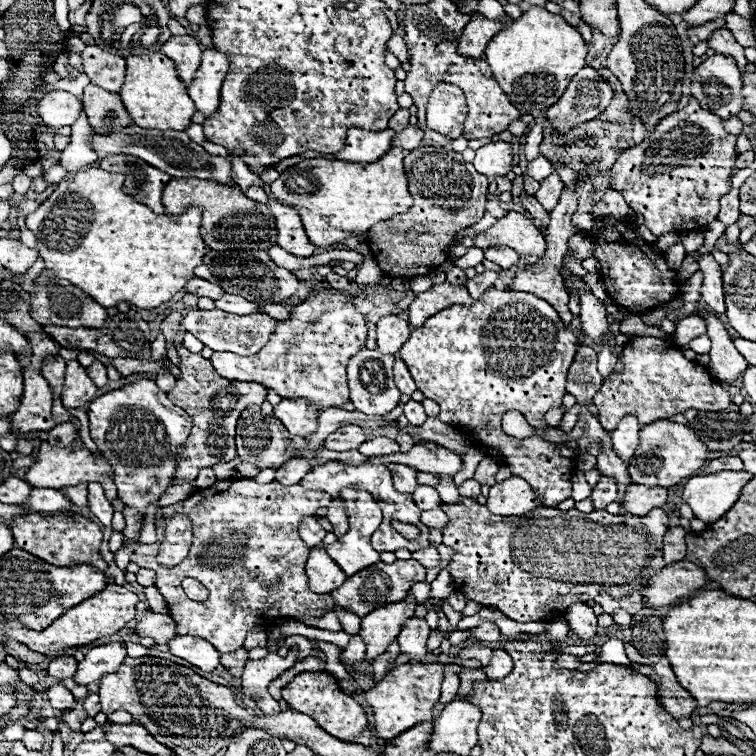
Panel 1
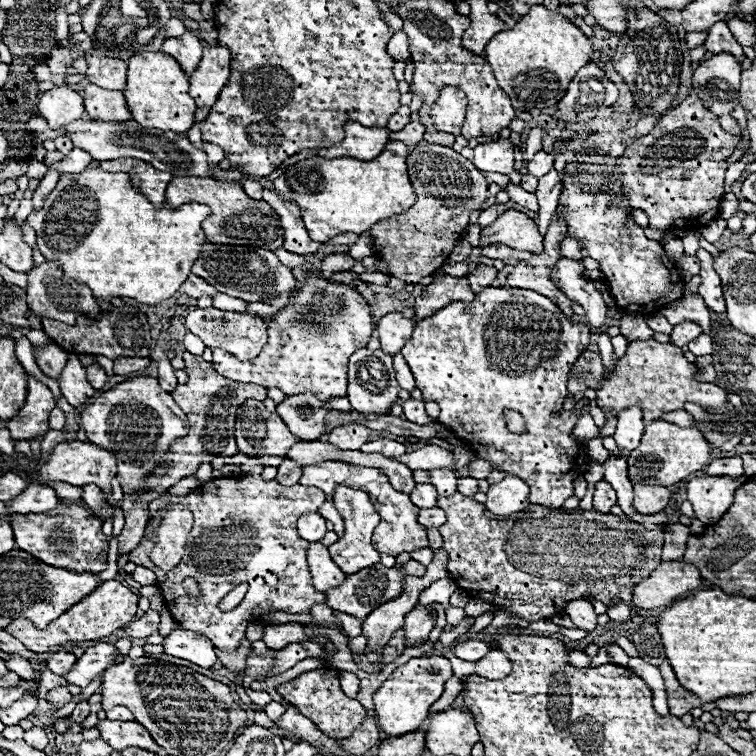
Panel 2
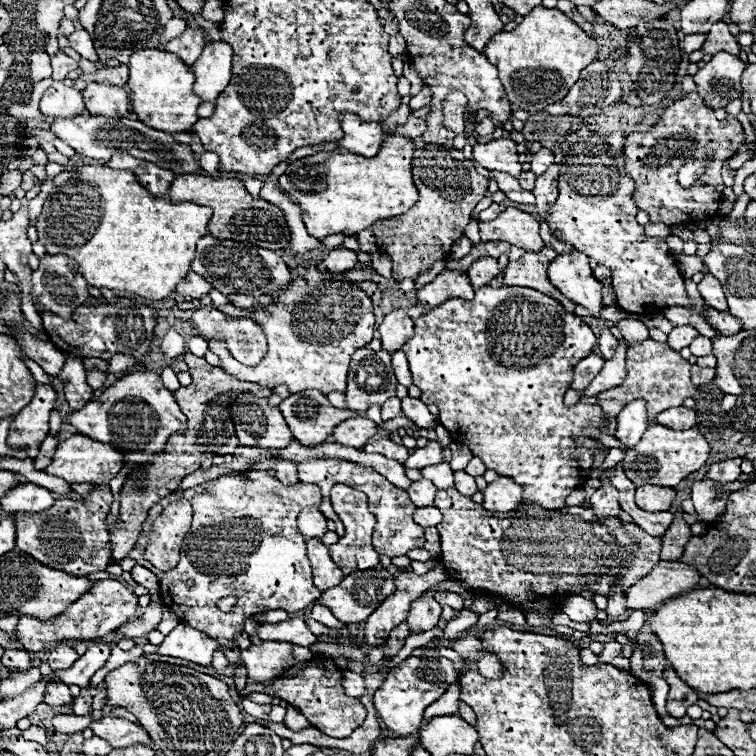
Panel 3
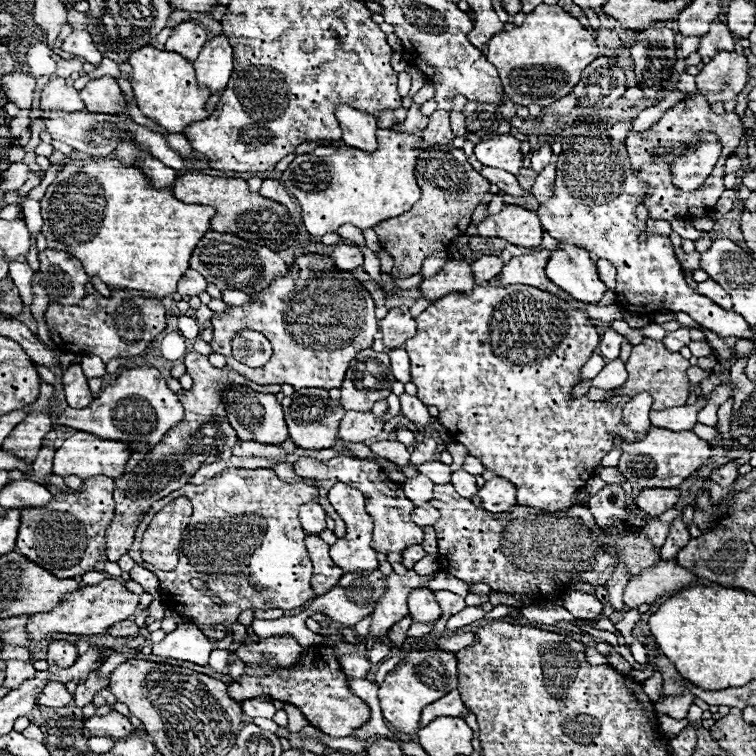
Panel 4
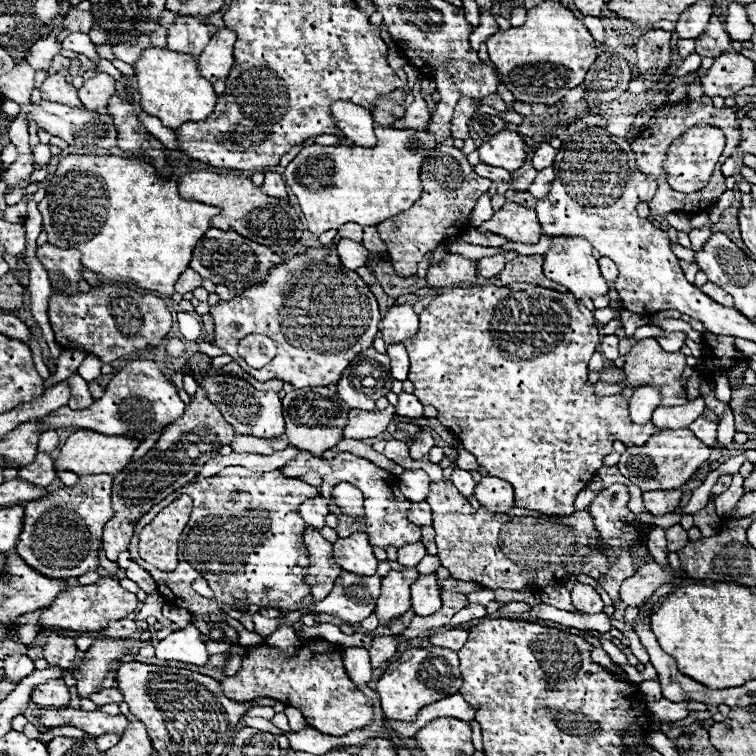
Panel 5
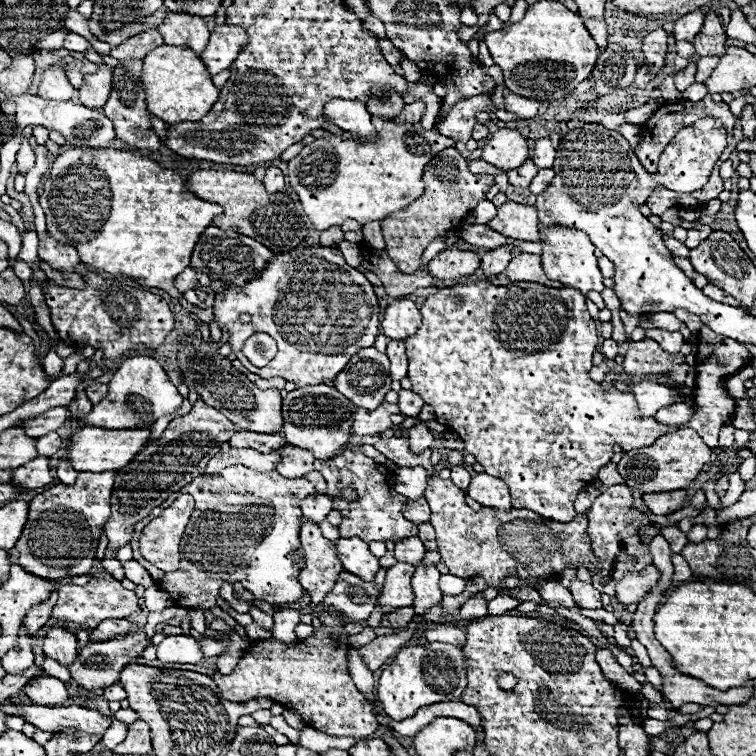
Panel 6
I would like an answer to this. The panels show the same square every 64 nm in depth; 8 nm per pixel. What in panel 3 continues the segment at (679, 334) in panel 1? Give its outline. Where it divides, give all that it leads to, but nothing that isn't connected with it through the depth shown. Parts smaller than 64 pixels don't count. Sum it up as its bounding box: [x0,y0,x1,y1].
[668,326,698,350]

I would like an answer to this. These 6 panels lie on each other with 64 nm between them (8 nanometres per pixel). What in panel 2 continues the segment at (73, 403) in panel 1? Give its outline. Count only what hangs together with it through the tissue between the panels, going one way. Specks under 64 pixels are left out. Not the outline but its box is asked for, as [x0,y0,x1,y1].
[60,354,96,408]

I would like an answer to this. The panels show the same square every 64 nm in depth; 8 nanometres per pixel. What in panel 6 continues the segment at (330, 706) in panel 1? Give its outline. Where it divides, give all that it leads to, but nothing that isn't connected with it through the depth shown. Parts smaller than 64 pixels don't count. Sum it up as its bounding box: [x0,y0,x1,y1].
[214,610,380,738]

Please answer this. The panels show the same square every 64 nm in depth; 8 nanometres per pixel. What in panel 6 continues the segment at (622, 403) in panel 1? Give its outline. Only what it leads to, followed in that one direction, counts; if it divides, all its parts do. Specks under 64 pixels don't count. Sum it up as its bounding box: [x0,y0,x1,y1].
[622,338,684,376]

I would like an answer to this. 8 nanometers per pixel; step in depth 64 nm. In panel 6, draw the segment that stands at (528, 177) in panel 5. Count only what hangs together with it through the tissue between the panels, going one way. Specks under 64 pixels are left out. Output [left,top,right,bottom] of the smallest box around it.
[506,158,538,188]

